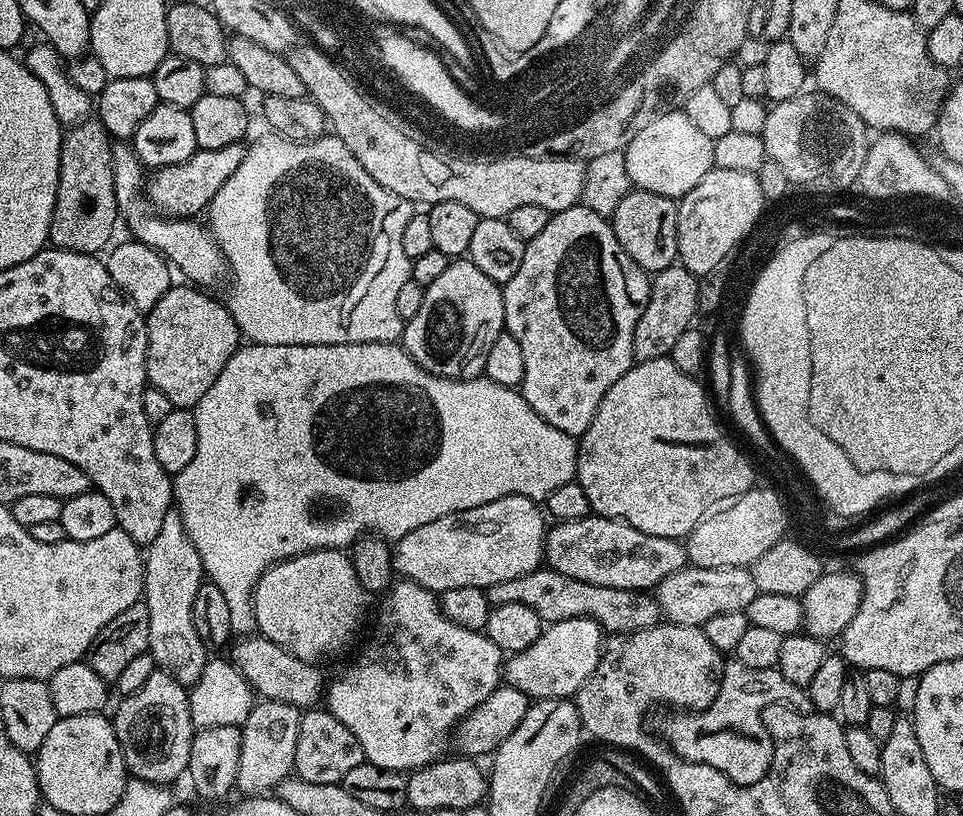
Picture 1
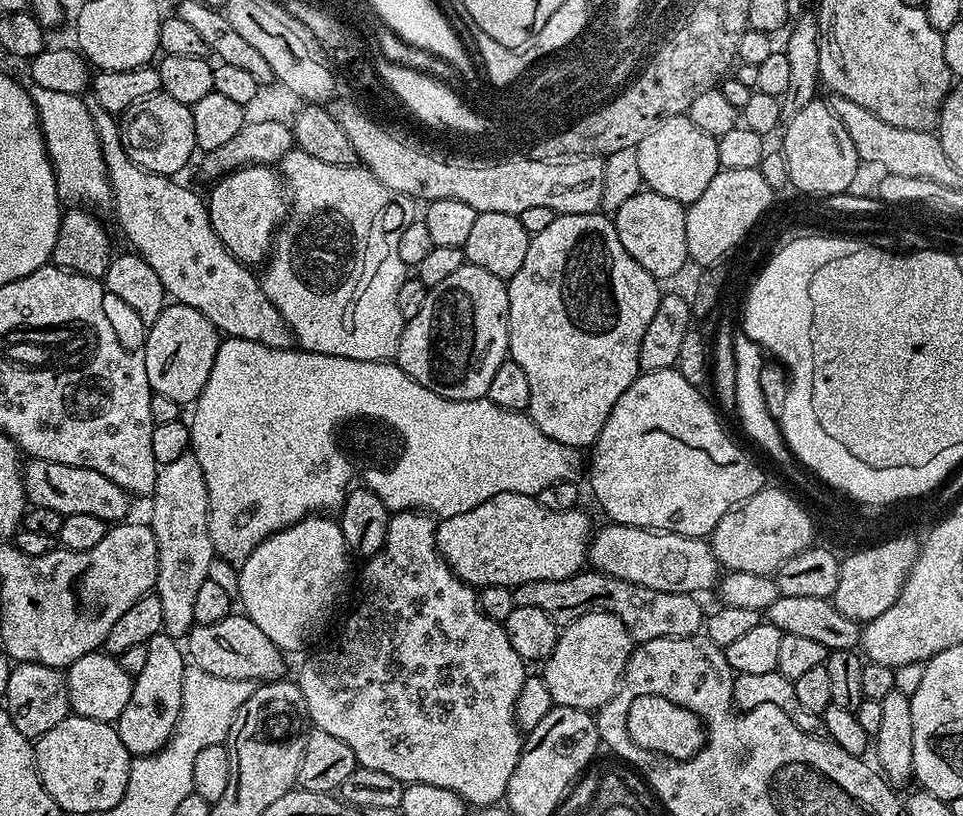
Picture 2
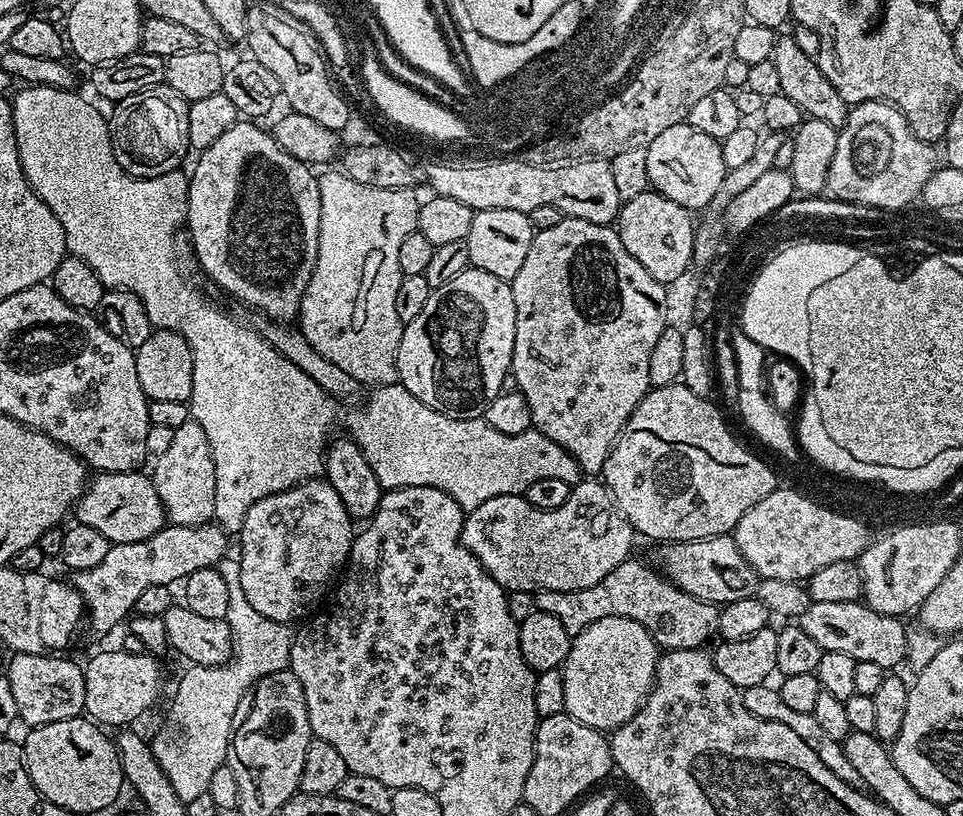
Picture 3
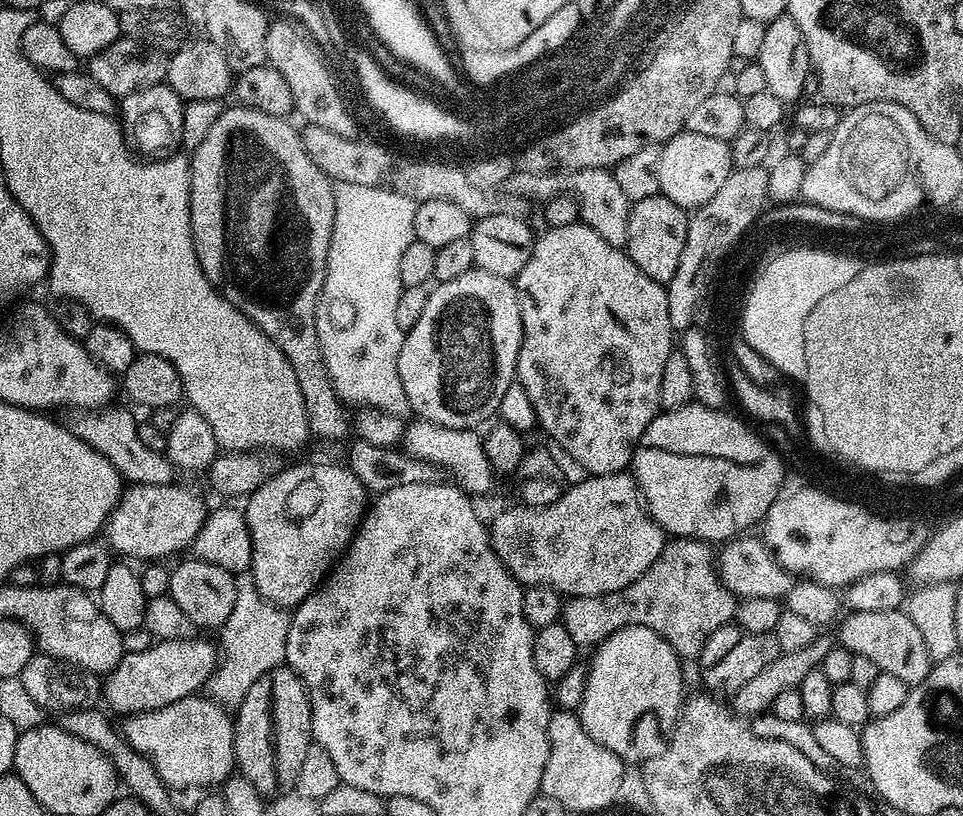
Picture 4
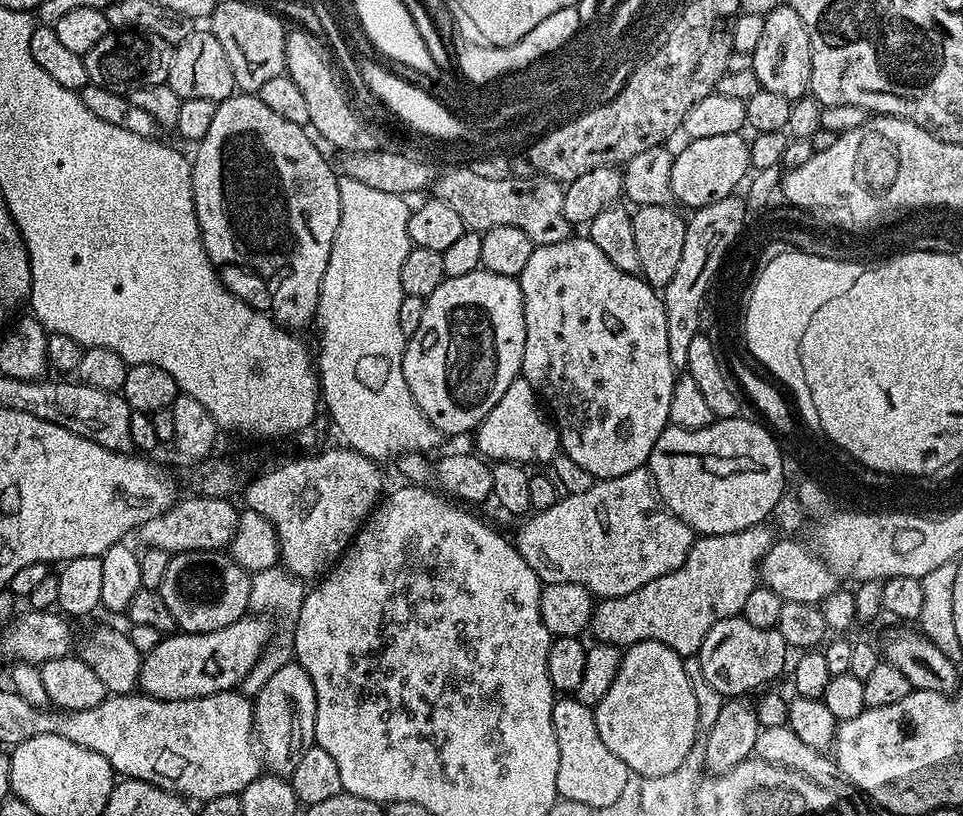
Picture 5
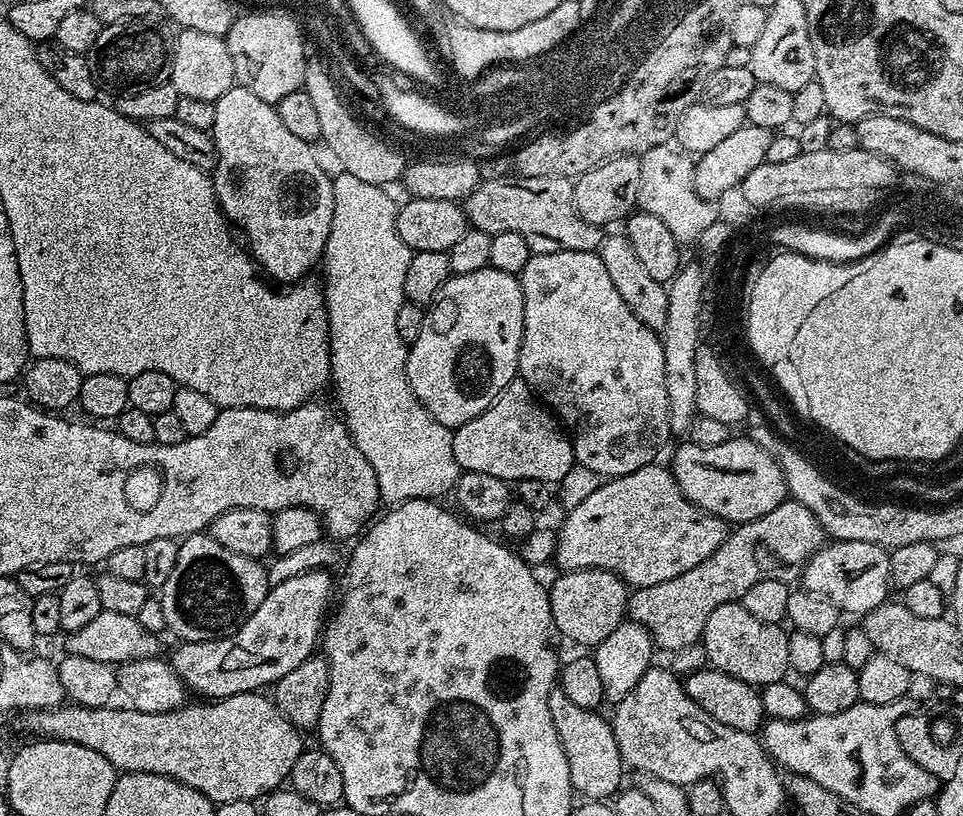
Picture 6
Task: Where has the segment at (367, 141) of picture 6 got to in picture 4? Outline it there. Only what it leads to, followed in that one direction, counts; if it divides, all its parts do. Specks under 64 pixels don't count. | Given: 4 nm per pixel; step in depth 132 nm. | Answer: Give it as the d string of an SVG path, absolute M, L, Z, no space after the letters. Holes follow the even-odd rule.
M291 18L273 19L266 30L267 63L272 65L290 86L290 94L294 94L294 109L305 116L305 121L314 126L322 126L322 130L330 130L333 134L356 136L358 125L353 120L347 120L343 113L350 108L344 101L316 40L311 36L305 25Z

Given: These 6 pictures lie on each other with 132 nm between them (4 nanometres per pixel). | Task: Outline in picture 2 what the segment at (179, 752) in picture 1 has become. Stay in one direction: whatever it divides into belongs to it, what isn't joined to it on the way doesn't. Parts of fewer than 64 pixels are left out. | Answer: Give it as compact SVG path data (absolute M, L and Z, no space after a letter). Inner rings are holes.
M164 631L154 634L146 644L146 667L132 681L130 702L126 710L114 722L122 746L126 746L129 757L153 756L168 745L174 734L182 710L182 682L186 667L186 652L177 637Z

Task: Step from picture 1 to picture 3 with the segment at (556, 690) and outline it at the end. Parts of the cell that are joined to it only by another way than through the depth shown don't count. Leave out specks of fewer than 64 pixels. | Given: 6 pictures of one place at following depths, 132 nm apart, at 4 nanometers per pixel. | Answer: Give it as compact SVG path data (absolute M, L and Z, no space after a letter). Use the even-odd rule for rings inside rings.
M602 618L572 637L570 654L562 665L566 682L564 711L591 728L611 733L631 718L656 682L658 645L630 618Z

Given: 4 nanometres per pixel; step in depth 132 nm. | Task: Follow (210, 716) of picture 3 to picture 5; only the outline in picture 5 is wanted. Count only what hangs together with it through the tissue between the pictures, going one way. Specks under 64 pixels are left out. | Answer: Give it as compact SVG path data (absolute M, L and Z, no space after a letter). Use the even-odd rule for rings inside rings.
M280 566L261 572L253 572L251 578L250 594L248 595L249 609L264 618L273 616L274 619L280 620L281 626L284 627L277 636L275 633L274 642L270 642L264 647L264 653L260 655L258 663L254 665L250 670L250 674L246 674L246 678L240 683L239 691L249 698L255 698L262 690L262 686L266 686L266 682L270 682L270 678L277 670L282 670L282 666L293 663L293 625L295 625L298 614L302 610L302 602L306 595L306 584L299 576L293 576L291 572Z

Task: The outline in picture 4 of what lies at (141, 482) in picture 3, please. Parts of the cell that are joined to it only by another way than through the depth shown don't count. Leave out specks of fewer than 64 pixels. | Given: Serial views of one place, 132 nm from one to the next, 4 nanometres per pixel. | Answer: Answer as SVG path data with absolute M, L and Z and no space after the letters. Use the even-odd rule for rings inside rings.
M173 482L162 486L134 484L125 487L120 494L116 508L108 515L106 543L113 553L137 562L160 562L164 556L187 549L202 530L209 509L188 488L179 488Z

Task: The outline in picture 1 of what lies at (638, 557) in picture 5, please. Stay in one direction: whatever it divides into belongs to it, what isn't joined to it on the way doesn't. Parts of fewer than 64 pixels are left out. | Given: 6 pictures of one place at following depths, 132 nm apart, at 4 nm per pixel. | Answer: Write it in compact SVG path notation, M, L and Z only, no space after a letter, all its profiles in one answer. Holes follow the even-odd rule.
M503 496L486 506L434 518L418 530L410 530L392 549L397 577L412 580L434 593L458 590L458 586L488 589L510 578L522 578L545 563L545 513L541 505L525 496Z

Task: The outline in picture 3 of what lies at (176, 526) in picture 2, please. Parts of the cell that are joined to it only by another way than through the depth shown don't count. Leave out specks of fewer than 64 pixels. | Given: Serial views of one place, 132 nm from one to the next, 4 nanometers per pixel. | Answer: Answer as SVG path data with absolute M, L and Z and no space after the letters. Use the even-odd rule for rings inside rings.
M189 418L173 430L171 445L163 451L161 456L155 457L150 475L154 482L154 490L158 490L158 498L164 507L164 515L168 524L178 526L194 526L207 524L214 517L214 454L210 454L210 441L206 439L206 430L198 426L198 422Z

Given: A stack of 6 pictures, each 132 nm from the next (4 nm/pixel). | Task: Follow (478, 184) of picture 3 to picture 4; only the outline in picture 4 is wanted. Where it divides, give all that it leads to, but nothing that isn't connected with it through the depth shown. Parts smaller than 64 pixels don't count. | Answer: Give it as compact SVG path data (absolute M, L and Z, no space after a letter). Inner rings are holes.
M578 169L568 175L551 174L543 179L530 178L526 173L521 173L519 179L516 179L515 195L520 198L533 196L538 202L545 202L559 195L562 190L576 200L579 208L579 219L589 228L593 228L602 238L606 238L606 242L610 242L610 246L624 248L627 245L630 202L626 198L626 194L622 194L622 189L618 186L615 175L609 169Z

